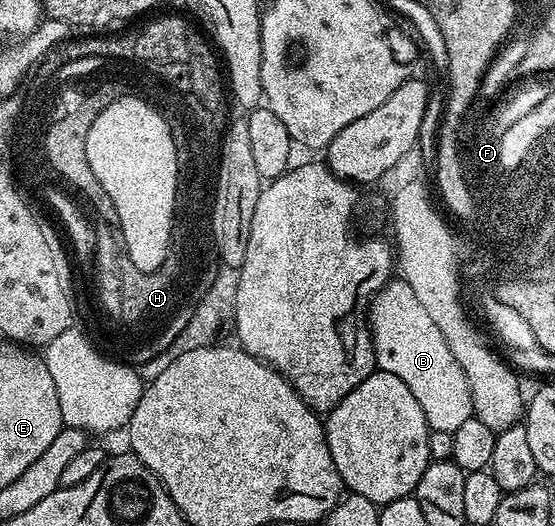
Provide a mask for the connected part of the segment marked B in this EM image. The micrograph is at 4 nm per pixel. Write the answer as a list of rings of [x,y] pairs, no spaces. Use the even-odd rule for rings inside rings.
[[[395,279],[382,293],[378,293],[369,306],[371,338],[375,348],[375,364],[382,372],[397,375],[417,398],[426,423],[432,432],[454,433],[465,419],[473,416],[471,392],[465,371],[457,363],[445,335],[437,331],[437,323],[429,319],[425,307],[413,295],[413,287],[402,279]]]

